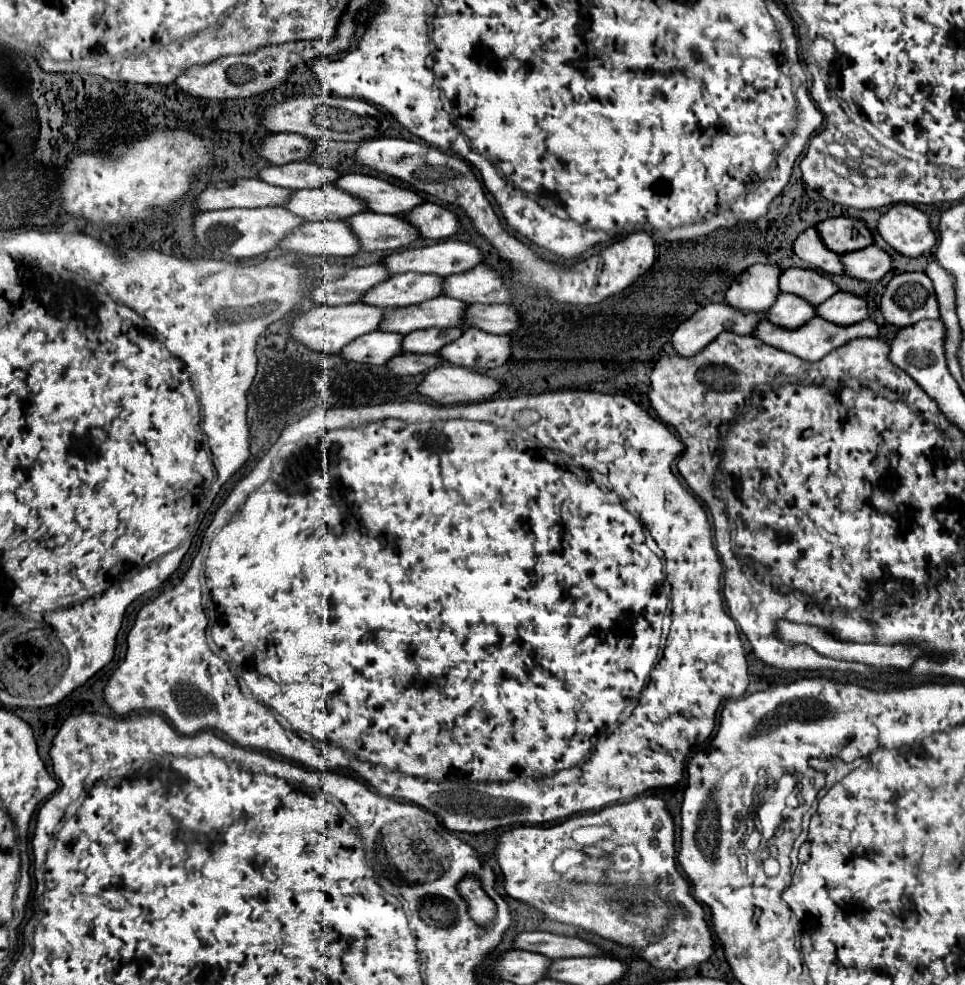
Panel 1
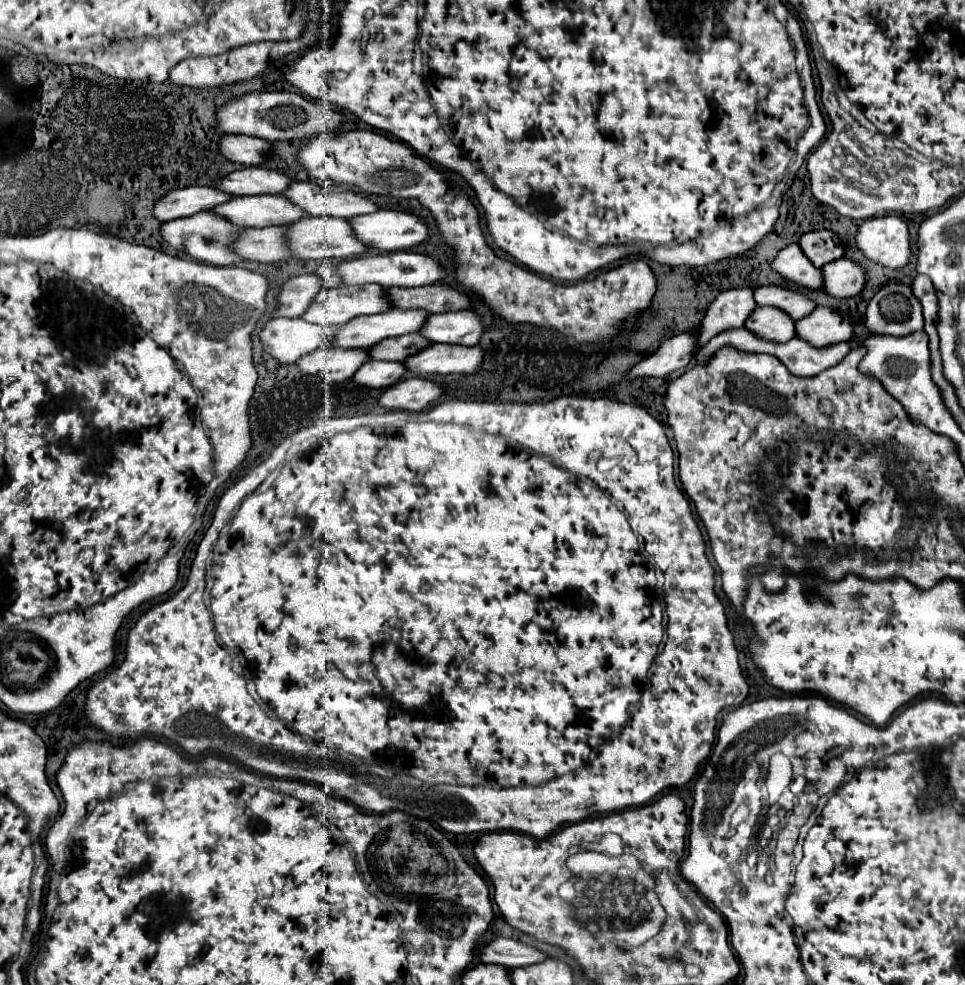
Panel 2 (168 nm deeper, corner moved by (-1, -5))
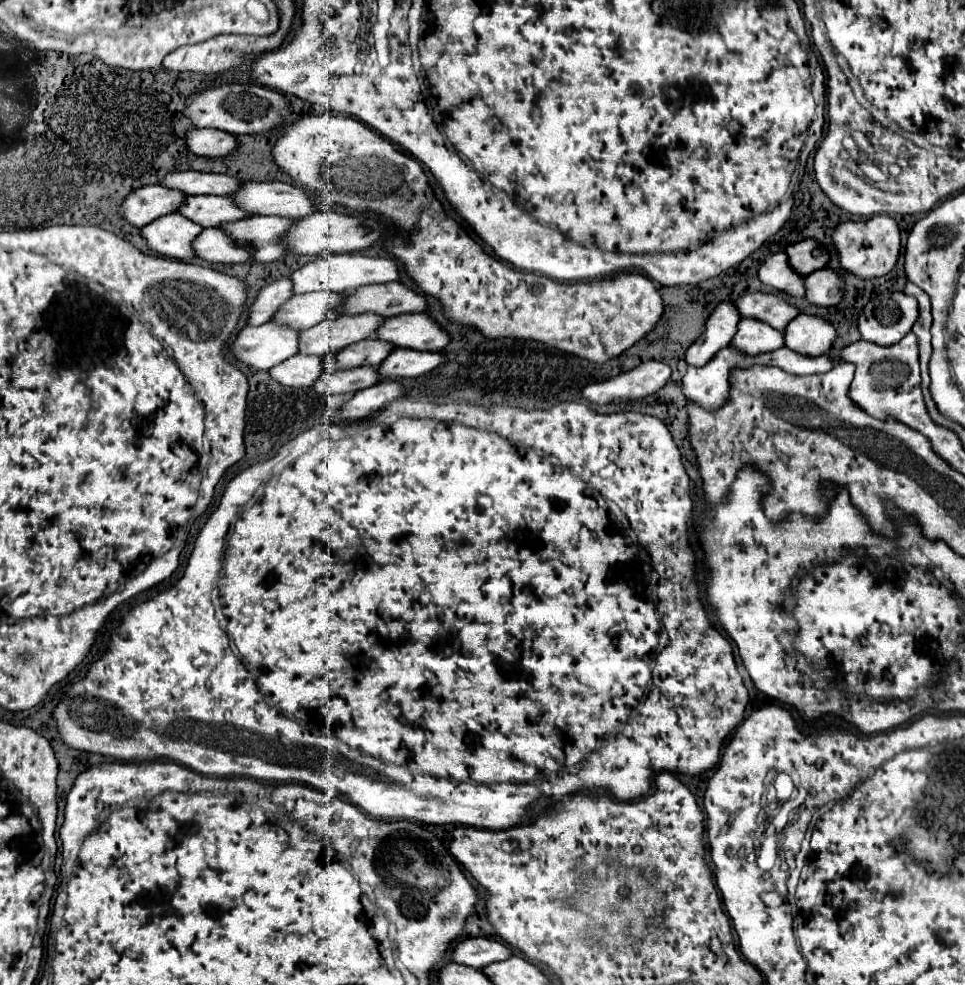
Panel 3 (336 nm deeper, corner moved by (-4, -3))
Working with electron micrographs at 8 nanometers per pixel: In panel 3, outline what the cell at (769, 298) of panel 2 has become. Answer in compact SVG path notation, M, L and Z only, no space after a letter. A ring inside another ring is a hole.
M747 293L735 301L735 307L739 307L741 317L763 321L777 331L783 331L787 323L799 315L787 299L769 293Z

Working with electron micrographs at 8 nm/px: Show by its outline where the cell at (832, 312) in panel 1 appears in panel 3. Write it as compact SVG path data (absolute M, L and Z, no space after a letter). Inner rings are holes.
M797 315L785 327L785 347L807 357L819 357L833 345L835 329L829 321L815 315Z

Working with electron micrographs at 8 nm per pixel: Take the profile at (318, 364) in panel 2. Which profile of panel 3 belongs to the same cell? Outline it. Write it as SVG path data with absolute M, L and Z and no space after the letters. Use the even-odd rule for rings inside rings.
M293 355L283 363L269 369L271 379L285 387L311 387L323 371L323 357L315 355Z

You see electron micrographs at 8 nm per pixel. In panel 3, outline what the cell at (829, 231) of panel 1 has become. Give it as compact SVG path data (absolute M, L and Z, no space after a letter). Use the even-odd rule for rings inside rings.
M813 239L793 243L785 249L785 253L787 253L787 261L791 263L791 269L803 277L817 269L823 269L829 259L829 253Z

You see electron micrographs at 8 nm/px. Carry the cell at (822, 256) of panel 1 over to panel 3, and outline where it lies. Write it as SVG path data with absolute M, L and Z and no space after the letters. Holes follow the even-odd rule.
M775 253L767 261L763 261L757 275L759 275L759 281L763 285L773 287L775 291L787 293L791 297L803 297L805 295L803 277L797 275L795 271L791 271L785 253Z

